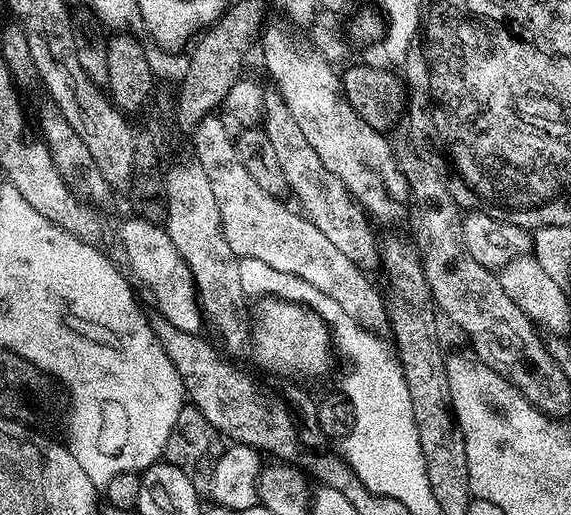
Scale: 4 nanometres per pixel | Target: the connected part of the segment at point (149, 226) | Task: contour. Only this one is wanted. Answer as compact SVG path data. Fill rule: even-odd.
M131 217L119 225L119 245L123 248L122 264L126 272L151 292L159 308L156 309L158 314L169 319L169 323L181 331L199 333L204 328L205 318L195 292L195 280L185 259L181 259L177 247L173 245L173 239L169 239L166 228L162 224L154 225L151 221Z

